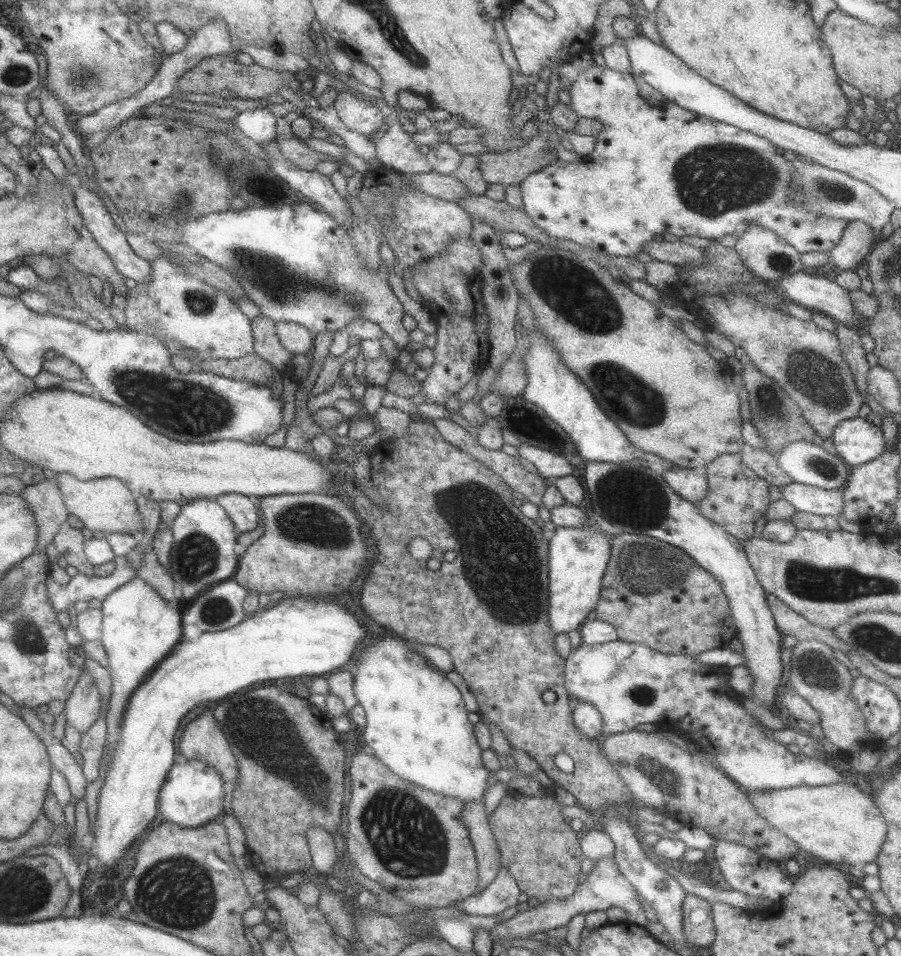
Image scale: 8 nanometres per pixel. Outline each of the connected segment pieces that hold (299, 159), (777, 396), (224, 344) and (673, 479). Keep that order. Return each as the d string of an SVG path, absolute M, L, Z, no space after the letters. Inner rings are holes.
M275 138L278 150L282 152L284 160L290 160L290 164L302 168L302 170L316 171L320 161L330 161L328 155L314 151L298 138Z
M752 364L744 366L743 386L748 391L747 402L749 403L752 419L749 421L756 430L765 438L765 450L771 454L777 454L791 442L812 442L815 430L803 416L800 405L780 386L774 379L770 379Z
M166 255L154 259L148 284L130 288L126 297L124 327L132 332L158 337L163 343L173 340L197 350L204 358L234 360L254 352L251 320L240 311L227 292L208 286L194 274L186 274Z
M690 467L661 470L666 482L688 502L698 504L708 494L709 480L702 474L692 472Z

